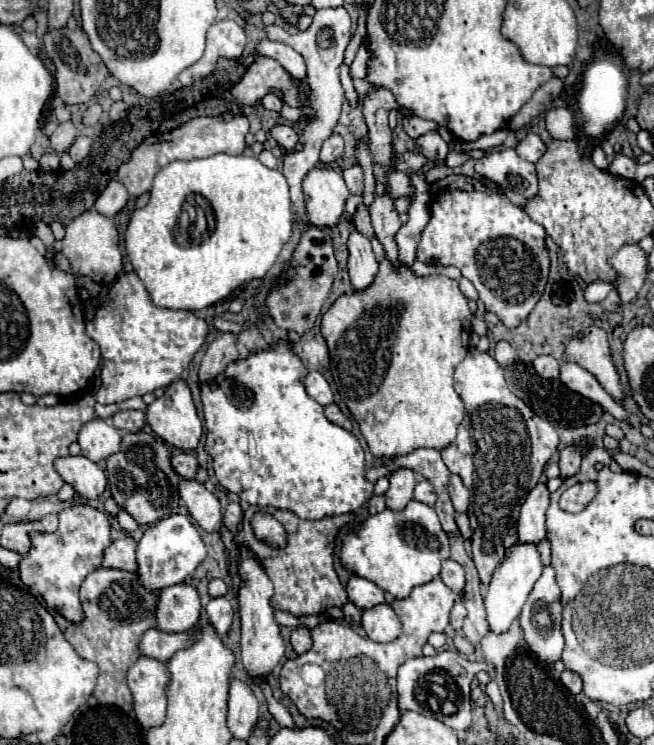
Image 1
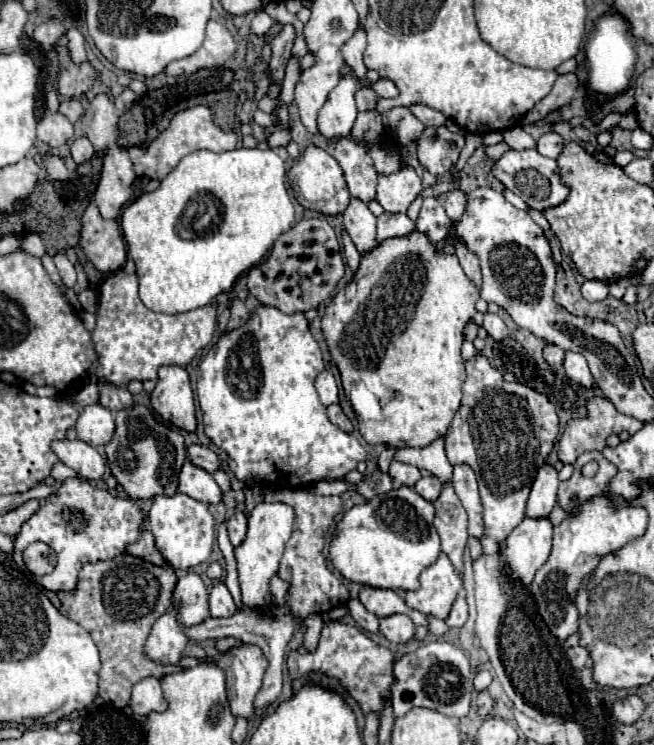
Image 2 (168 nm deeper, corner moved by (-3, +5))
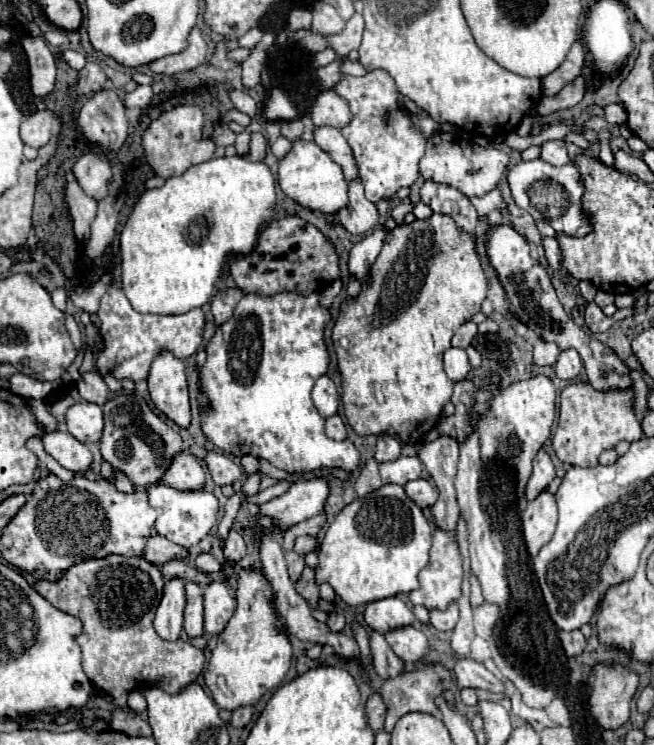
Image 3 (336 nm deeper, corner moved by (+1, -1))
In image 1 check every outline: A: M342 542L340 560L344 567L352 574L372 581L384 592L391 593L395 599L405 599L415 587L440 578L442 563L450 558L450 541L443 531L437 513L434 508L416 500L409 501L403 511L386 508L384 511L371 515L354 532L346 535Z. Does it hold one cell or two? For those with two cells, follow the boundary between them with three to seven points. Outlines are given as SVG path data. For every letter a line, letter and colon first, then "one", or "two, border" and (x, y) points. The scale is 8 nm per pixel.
A: one

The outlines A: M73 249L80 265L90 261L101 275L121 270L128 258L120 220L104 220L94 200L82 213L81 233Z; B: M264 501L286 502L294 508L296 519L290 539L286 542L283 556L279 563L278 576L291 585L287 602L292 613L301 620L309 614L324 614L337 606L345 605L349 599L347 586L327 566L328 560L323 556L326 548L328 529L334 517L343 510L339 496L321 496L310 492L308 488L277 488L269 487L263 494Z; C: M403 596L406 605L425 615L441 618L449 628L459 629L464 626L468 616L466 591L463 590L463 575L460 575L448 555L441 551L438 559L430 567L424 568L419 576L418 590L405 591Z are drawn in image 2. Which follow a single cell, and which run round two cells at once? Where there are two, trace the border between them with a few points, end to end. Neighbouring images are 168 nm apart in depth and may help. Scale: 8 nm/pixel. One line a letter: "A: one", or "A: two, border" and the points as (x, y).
A: one
B: one
C: two, border (462, 589), (453, 599), (449, 612), (444, 619)

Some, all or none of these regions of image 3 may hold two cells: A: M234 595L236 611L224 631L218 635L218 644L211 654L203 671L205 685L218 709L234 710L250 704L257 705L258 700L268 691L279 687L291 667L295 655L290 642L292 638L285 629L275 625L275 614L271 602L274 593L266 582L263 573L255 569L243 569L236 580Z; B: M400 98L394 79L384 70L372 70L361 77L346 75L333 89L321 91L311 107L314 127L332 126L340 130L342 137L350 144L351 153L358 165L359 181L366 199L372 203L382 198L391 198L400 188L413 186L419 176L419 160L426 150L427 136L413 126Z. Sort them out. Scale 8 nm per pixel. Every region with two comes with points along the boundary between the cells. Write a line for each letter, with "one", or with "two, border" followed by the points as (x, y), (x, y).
A: one
B: two, border (332, 89), (347, 101), (351, 113), (349, 122), (340, 130)

